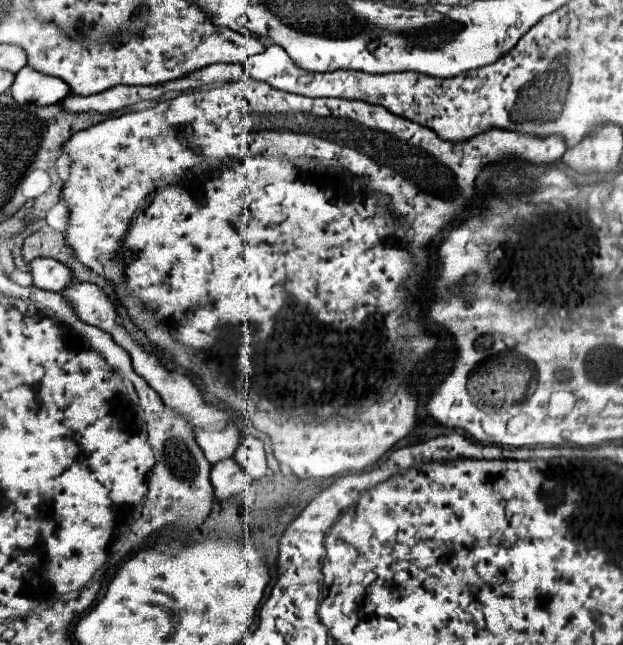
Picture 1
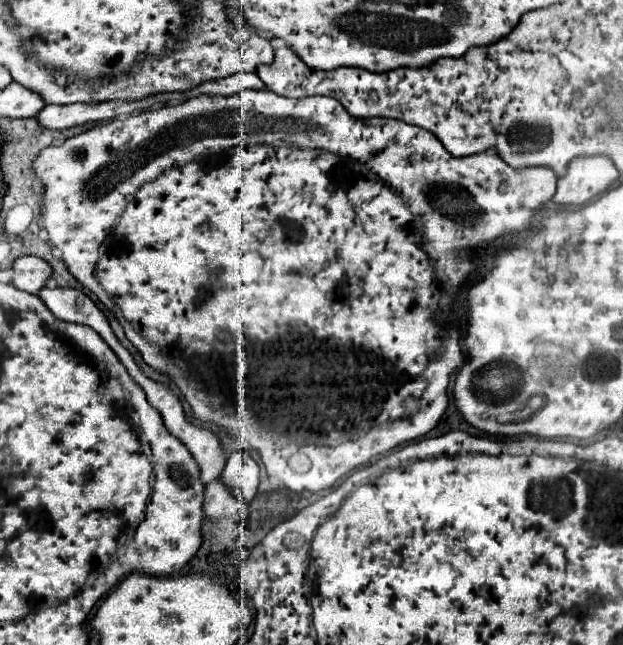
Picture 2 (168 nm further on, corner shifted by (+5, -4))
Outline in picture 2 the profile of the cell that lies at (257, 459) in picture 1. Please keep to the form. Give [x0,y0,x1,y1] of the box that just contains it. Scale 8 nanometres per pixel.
[221,450,259,502]

